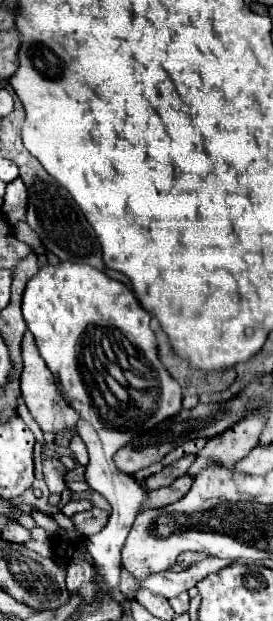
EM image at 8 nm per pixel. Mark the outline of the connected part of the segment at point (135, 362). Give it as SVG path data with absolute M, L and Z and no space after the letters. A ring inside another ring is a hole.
M60 262L56 266L46 264L40 268L26 284L22 314L62 396L80 412L78 434L90 454L86 482L112 506L106 528L100 534L86 538L86 546L96 562L100 580L110 588L120 588L120 552L134 518L148 500L148 490L128 474L120 472L114 466L112 456L134 436L148 432L162 420L178 414L182 410L182 390L156 356L156 336L150 330L150 314L142 310L126 284L90 264ZM102 360L116 362L122 368L126 386L120 386L106 372ZM108 390L116 398L114 408L106 402Z

